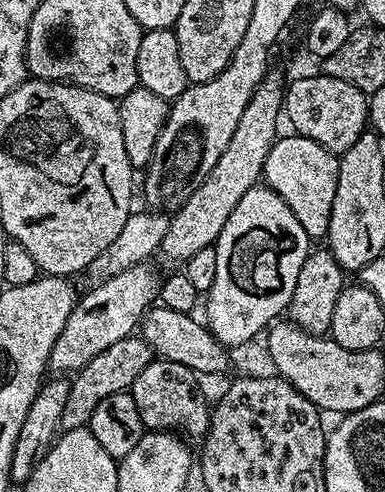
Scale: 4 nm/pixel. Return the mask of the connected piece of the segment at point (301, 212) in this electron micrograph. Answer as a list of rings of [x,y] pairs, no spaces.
[[[296,134],[282,135],[271,146],[271,154],[267,154],[267,162],[263,173],[264,183],[287,206],[291,206],[291,214],[299,218],[299,226],[307,230],[310,241],[328,237],[331,222],[331,206],[335,202],[335,186],[339,186],[339,159],[328,152],[319,142],[311,142],[311,138],[303,138]]]

